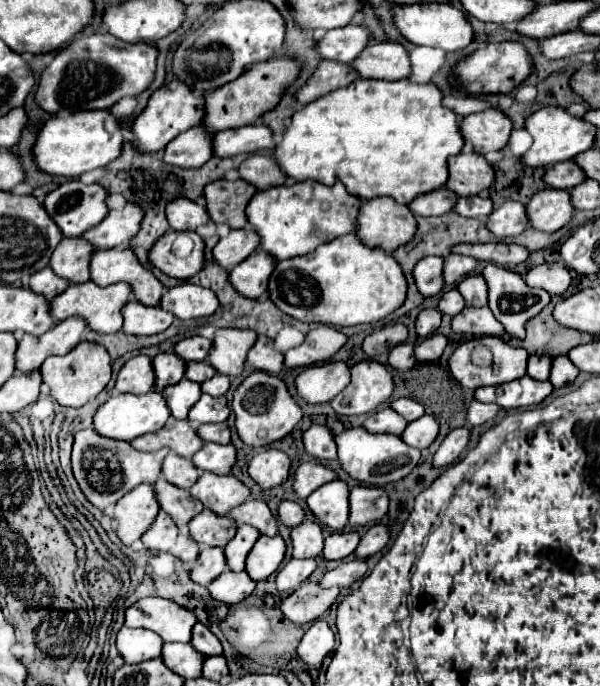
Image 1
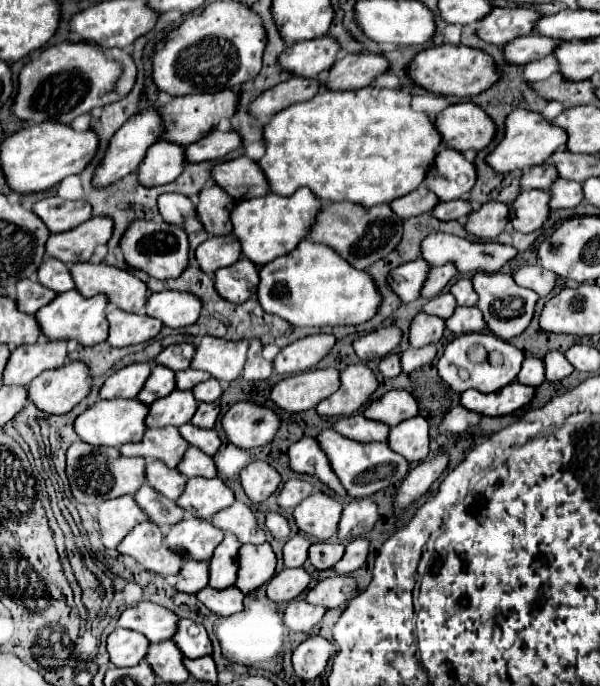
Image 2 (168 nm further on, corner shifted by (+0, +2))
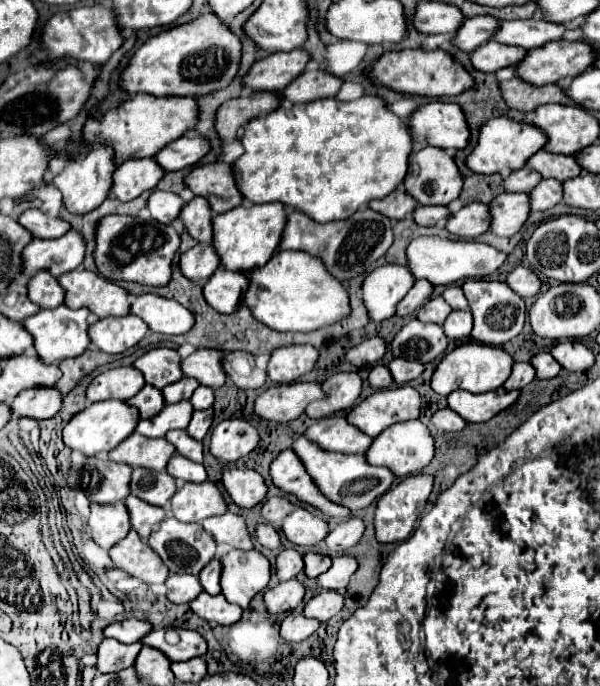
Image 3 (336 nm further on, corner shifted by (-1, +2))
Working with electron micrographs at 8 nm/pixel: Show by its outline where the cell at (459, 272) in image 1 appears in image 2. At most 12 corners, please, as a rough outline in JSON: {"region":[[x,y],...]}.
{"region":[[452,265],[432,267],[420,295],[432,299],[456,275]]}

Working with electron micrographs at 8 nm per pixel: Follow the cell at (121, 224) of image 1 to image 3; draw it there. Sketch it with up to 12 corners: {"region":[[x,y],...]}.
{"region":[[75,229],[33,239],[23,251],[27,279],[43,269],[59,277],[83,263]]}

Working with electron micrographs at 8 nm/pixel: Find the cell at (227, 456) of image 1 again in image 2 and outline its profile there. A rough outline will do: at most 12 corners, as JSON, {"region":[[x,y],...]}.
{"region":[[188,447],[176,467],[184,477],[214,477],[212,457]]}

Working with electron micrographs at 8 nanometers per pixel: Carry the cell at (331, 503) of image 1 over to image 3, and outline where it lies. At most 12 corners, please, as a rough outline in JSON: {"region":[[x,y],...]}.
{"region":[[297,507],[283,531],[291,543],[315,547],[329,523]]}

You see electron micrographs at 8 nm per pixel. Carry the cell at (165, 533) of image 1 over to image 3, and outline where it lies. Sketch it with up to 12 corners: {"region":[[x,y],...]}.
{"region":[[133,529],[111,547],[119,569],[165,583],[169,569]]}

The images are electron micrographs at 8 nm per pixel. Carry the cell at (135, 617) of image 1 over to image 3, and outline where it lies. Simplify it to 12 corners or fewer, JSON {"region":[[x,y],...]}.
{"region":[[129,617],[111,623],[105,637],[123,643],[141,641],[151,631],[149,621]]}

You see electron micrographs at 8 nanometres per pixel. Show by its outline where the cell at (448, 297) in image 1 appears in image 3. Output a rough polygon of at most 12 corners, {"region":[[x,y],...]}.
{"region":[[443,297],[429,299],[417,319],[439,323],[447,319],[453,309]]}

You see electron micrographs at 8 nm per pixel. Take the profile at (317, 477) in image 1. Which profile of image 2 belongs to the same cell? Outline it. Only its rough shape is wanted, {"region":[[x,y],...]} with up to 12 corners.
{"region":[[290,479],[278,495],[278,507],[292,511],[312,495],[304,479]]}

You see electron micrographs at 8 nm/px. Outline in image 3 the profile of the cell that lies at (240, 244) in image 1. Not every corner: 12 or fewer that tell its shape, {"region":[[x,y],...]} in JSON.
{"region":[[213,245],[181,255],[187,279],[205,283],[221,265]]}

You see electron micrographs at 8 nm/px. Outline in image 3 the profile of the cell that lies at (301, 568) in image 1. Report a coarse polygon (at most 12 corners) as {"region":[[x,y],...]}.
{"region":[[289,579],[265,591],[271,615],[297,609],[305,587]]}

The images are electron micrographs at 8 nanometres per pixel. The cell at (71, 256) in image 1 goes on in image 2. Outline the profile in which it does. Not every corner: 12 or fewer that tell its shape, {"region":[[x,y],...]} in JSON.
{"region":[[42,261],[38,283],[54,293],[74,289],[66,263]]}

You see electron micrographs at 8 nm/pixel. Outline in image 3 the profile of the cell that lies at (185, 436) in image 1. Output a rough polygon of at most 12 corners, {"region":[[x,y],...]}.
{"region":[[139,433],[119,443],[109,459],[165,471],[175,447]]}

